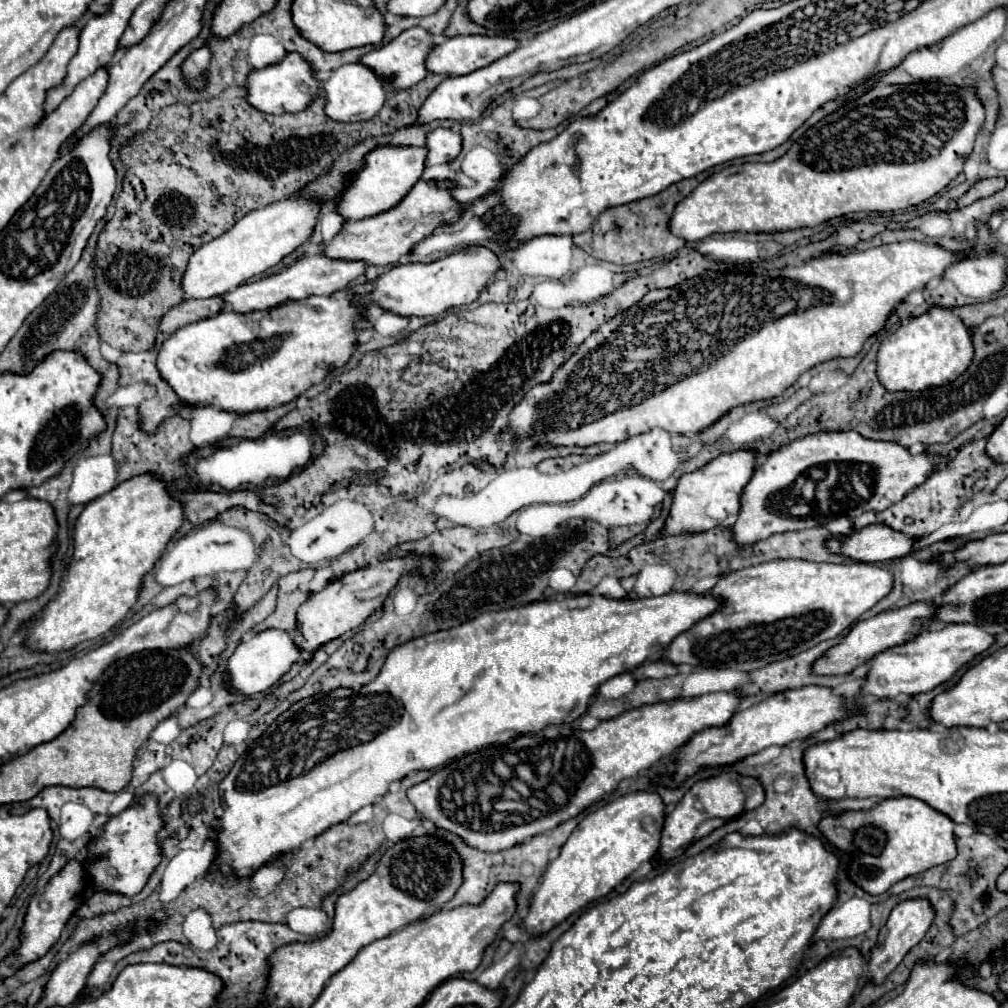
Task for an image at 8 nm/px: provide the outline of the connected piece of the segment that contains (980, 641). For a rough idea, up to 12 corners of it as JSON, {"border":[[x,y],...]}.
{"border":[[969,623],[925,629],[867,661],[861,695],[931,691],[983,653]]}

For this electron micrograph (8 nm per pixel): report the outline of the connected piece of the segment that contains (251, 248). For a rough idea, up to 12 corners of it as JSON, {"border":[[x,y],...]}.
{"border":[[321,199],[247,213],[191,255],[189,299],[225,295],[311,237]]}

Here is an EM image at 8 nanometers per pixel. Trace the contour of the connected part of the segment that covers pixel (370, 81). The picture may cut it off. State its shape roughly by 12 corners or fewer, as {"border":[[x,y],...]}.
{"border":[[363,63],[323,83],[325,113],[345,123],[373,119],[387,81]]}

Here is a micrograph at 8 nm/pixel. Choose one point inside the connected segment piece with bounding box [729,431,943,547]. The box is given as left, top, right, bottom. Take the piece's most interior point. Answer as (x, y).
(856, 474)

